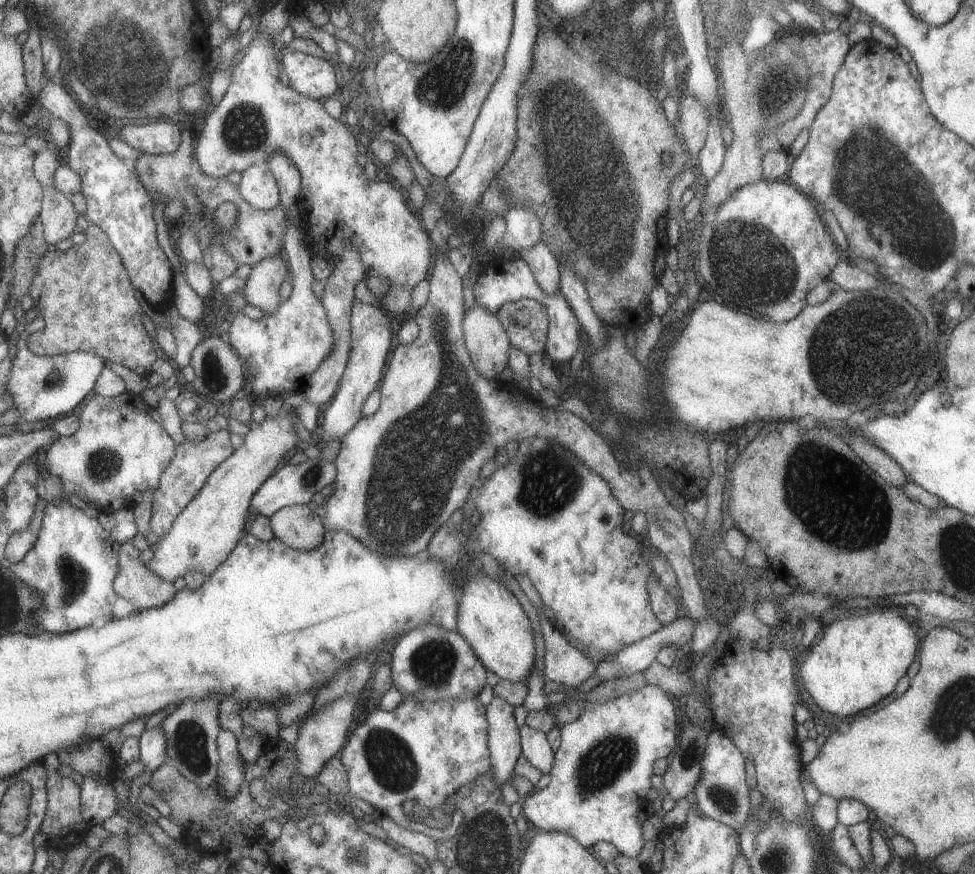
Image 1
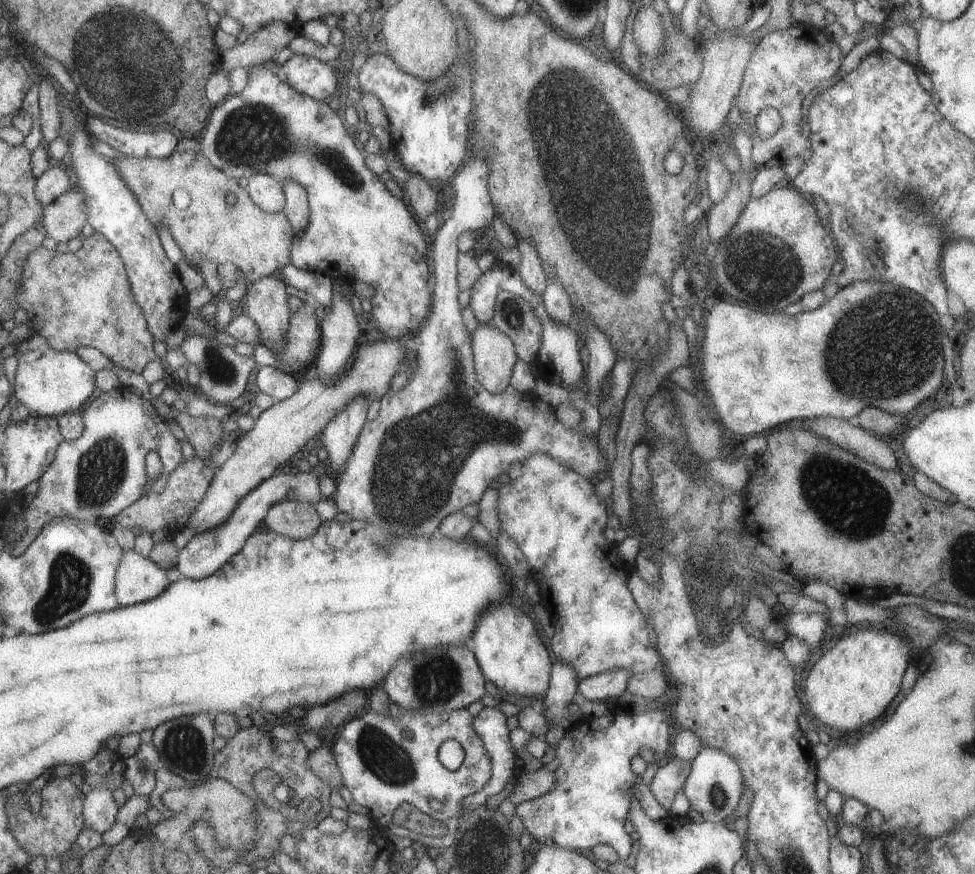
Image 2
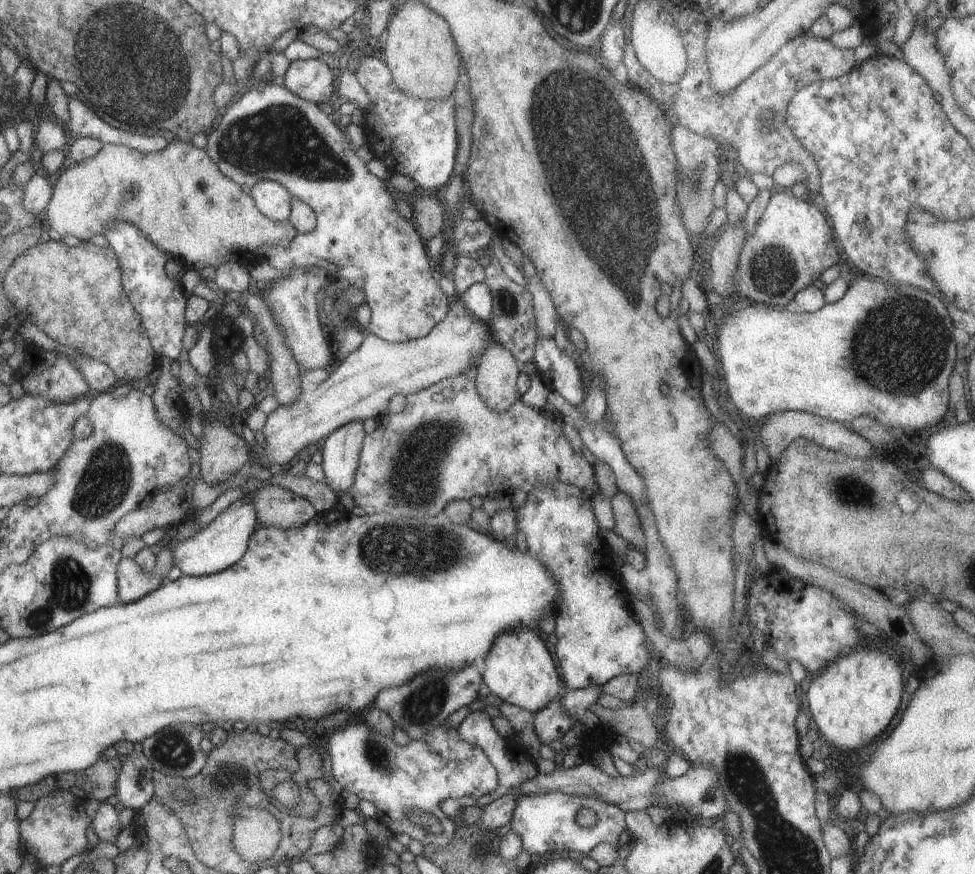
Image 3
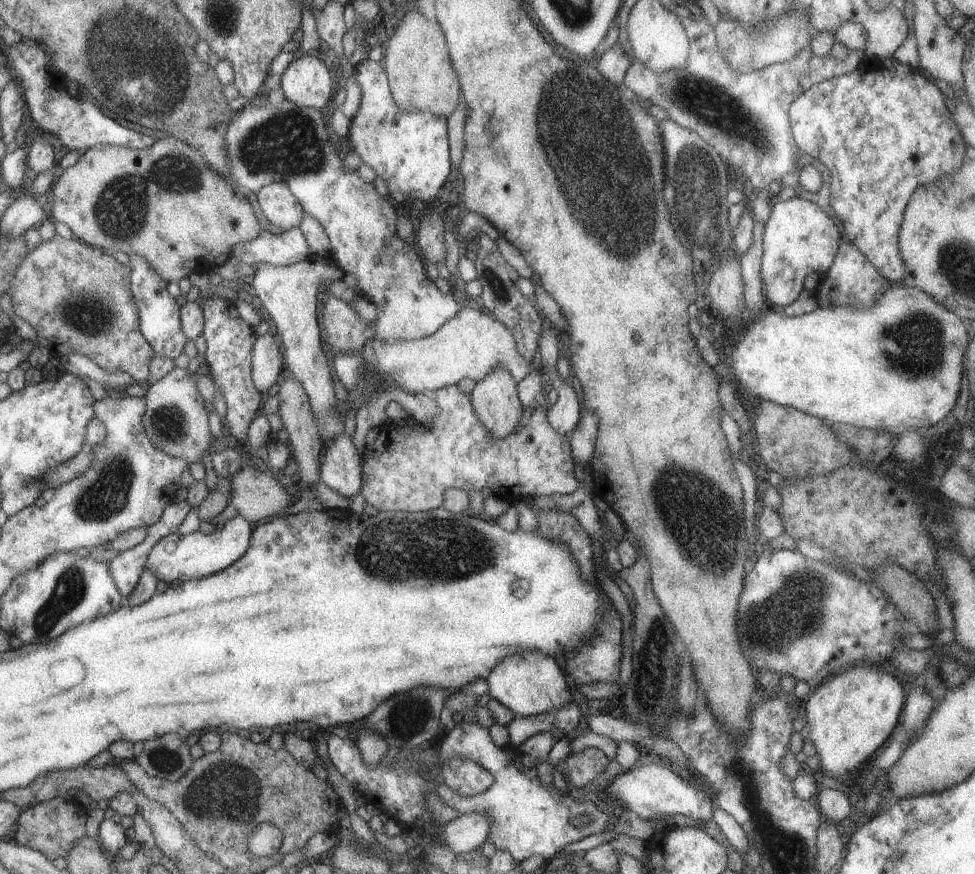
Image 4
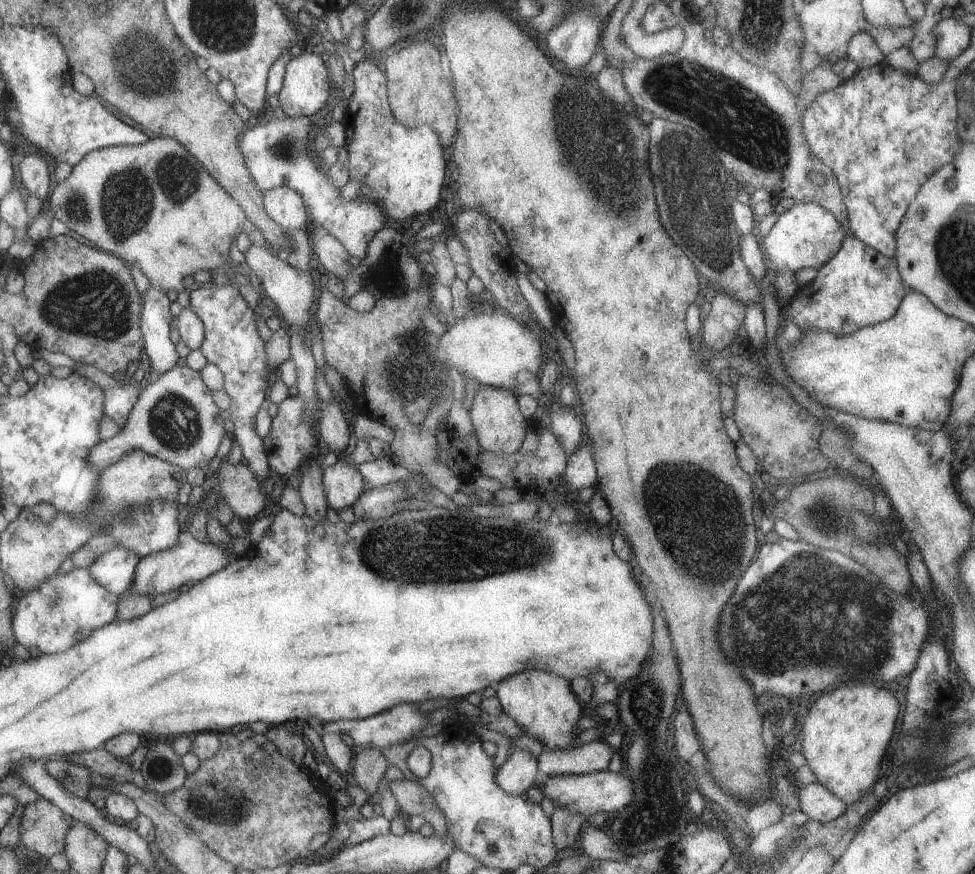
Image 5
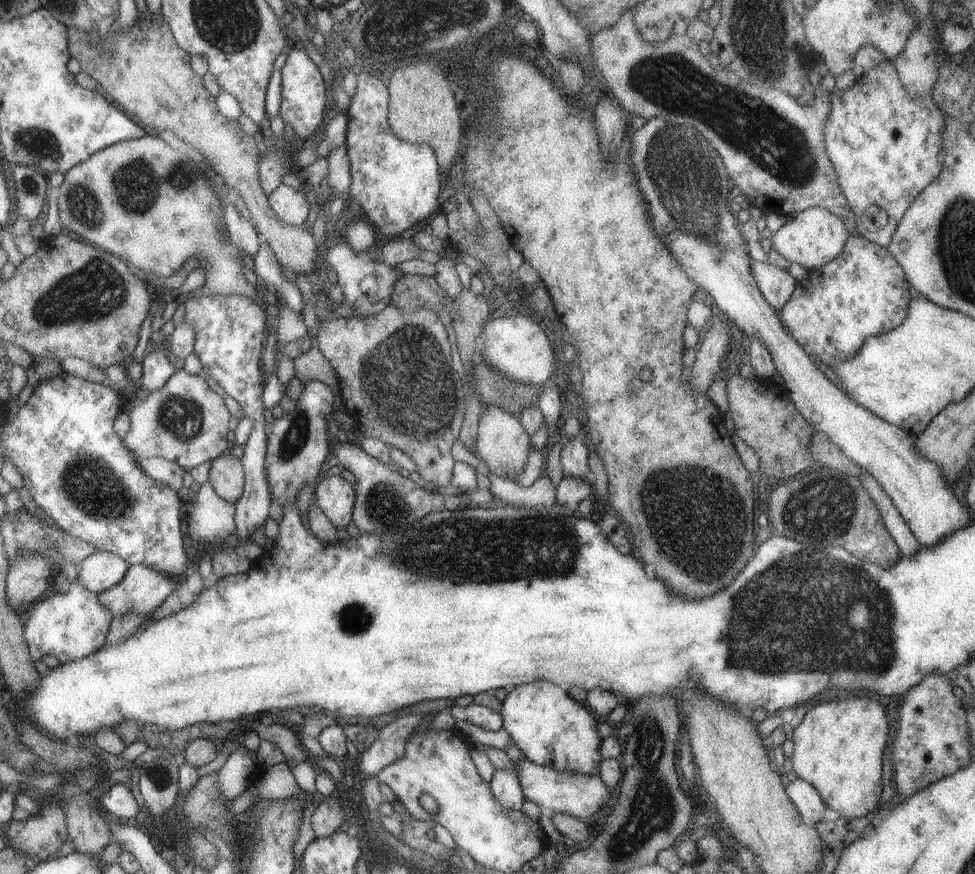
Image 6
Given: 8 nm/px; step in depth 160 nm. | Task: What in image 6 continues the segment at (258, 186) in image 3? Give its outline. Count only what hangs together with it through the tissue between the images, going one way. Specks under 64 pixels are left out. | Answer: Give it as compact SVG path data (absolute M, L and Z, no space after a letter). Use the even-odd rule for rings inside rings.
M281 183L268 196L275 216L285 225L303 225L309 215L310 196Z

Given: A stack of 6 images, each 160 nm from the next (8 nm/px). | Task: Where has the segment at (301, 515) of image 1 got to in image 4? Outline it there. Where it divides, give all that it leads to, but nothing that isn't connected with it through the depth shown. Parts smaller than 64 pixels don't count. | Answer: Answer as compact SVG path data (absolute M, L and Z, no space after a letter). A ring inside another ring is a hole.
M243 466L242 469L238 468L231 476L229 484L229 512L241 515L253 526L267 520L272 520L285 512L295 501L294 495L286 491L271 474L259 472L253 466Z

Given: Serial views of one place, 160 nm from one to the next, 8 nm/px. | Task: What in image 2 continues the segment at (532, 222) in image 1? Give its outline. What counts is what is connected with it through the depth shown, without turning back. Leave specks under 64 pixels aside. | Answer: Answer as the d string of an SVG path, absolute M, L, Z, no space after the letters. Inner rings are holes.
M517 240L515 245L520 253L520 264L516 269L523 283L536 294L543 294L545 290L545 275L541 269L539 258L537 257L537 250L531 242L525 240Z

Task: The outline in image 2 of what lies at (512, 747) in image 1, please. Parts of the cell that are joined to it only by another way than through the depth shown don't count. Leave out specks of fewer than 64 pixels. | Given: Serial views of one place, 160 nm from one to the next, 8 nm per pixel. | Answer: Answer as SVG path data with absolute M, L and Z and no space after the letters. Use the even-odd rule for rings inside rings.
M483 707L481 711L472 718L471 728L473 732L479 736L483 746L488 752L491 761L491 776L485 782L485 786L472 795L467 795L460 800L461 811L463 809L469 810L484 805L486 798L496 795L507 788L507 784L513 780L512 767L515 764L513 757L516 751L513 750L509 743L510 730L506 725L506 718L497 710L497 707Z

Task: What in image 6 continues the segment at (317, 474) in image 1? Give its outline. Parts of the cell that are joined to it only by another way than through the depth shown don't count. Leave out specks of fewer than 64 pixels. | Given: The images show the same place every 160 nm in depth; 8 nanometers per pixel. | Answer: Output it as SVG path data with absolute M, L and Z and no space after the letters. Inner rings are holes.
M133 564L115 587L98 595L99 604L105 606L111 616L121 614L151 614L173 592L171 578L155 572L147 566Z

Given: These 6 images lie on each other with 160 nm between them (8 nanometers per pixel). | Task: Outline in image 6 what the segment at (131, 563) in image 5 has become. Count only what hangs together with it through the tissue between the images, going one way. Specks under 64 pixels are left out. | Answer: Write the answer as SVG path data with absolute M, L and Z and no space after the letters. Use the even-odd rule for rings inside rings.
M97 551L78 564L77 579L89 592L99 595L115 587L125 576L127 564L123 558L106 551Z

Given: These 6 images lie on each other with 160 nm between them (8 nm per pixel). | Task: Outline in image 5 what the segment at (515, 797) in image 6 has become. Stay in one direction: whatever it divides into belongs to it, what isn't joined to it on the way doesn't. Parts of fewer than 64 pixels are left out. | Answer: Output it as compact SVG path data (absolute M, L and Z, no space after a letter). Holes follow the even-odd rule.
M516 750L496 768L494 779L503 792L510 795L522 795L533 784L537 770L536 757Z

